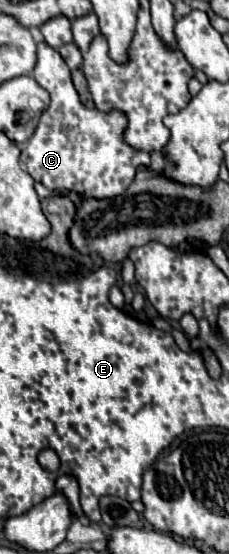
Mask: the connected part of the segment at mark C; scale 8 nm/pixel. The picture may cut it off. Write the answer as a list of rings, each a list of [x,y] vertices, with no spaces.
[[[44,40],[38,42],[38,62],[32,76],[48,90],[50,106],[40,116],[32,138],[22,146],[20,160],[28,174],[48,190],[72,190],[86,198],[114,198],[122,194],[132,184],[136,168],[150,164],[150,154],[124,144],[122,132],[126,128],[126,116],[118,110],[104,114],[96,108],[86,108],[72,86],[70,70],[60,52]]]

